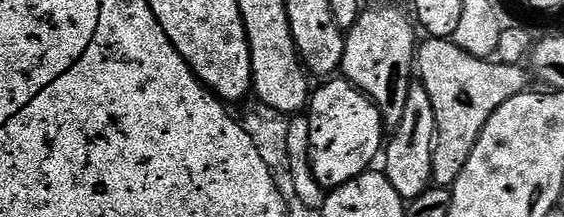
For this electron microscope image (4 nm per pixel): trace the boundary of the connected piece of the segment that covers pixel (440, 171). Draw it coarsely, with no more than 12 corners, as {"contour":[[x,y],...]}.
{"contour":[[451,39],[417,47],[433,101],[436,188],[454,188],[524,68]]}

